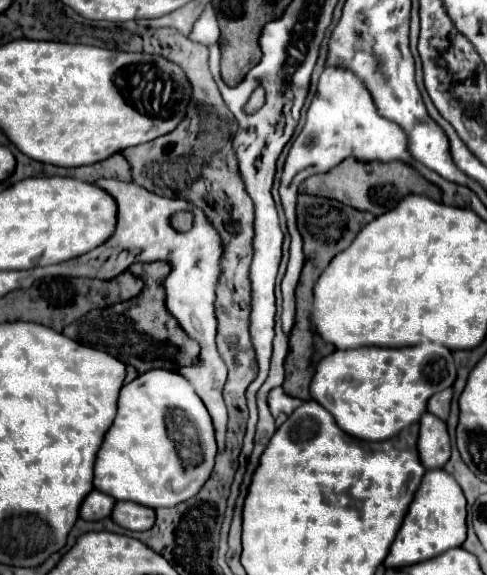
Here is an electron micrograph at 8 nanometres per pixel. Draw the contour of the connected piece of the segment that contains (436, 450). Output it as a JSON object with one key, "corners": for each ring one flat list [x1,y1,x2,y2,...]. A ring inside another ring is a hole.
{"corners":[[424,413,420,419,418,453,426,469,442,469,450,459,450,437,446,423,432,413]]}

